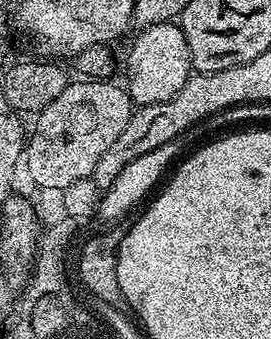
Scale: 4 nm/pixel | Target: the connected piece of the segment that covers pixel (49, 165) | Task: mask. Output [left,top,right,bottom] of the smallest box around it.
[24,79,132,189]

